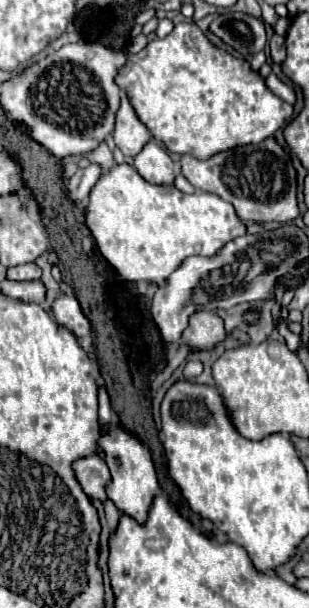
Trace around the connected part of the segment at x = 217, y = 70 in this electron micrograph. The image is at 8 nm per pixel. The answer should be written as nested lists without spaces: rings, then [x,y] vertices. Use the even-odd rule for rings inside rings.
[[[181,21],[163,39],[151,39],[139,53],[129,53],[115,83],[131,99],[139,121],[169,153],[209,159],[215,153],[261,143],[293,115],[293,105],[271,93],[247,61],[213,47],[195,25]]]

